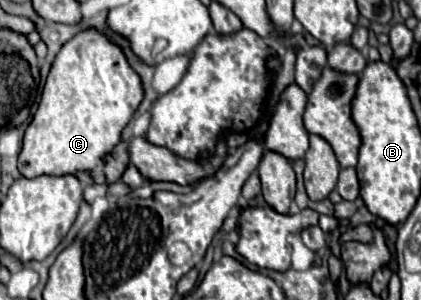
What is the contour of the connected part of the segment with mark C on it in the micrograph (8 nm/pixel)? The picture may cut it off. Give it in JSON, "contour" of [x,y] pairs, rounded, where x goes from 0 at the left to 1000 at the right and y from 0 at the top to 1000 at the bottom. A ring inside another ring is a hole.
{"contour":[[[228,100],[190,107],[176,120],[176,133],[162,133],[147,153],[124,213],[109,287],[100,300],[95,353],[57,440],[57,487],[43,520],[48,580],[57,593],[90,593],[100,580],[157,587],[181,573],[214,573],[228,553],[242,553],[252,513],[261,513],[261,500],[285,473],[285,447],[337,340],[337,320],[337,273],[299,207],[290,167]]]}

